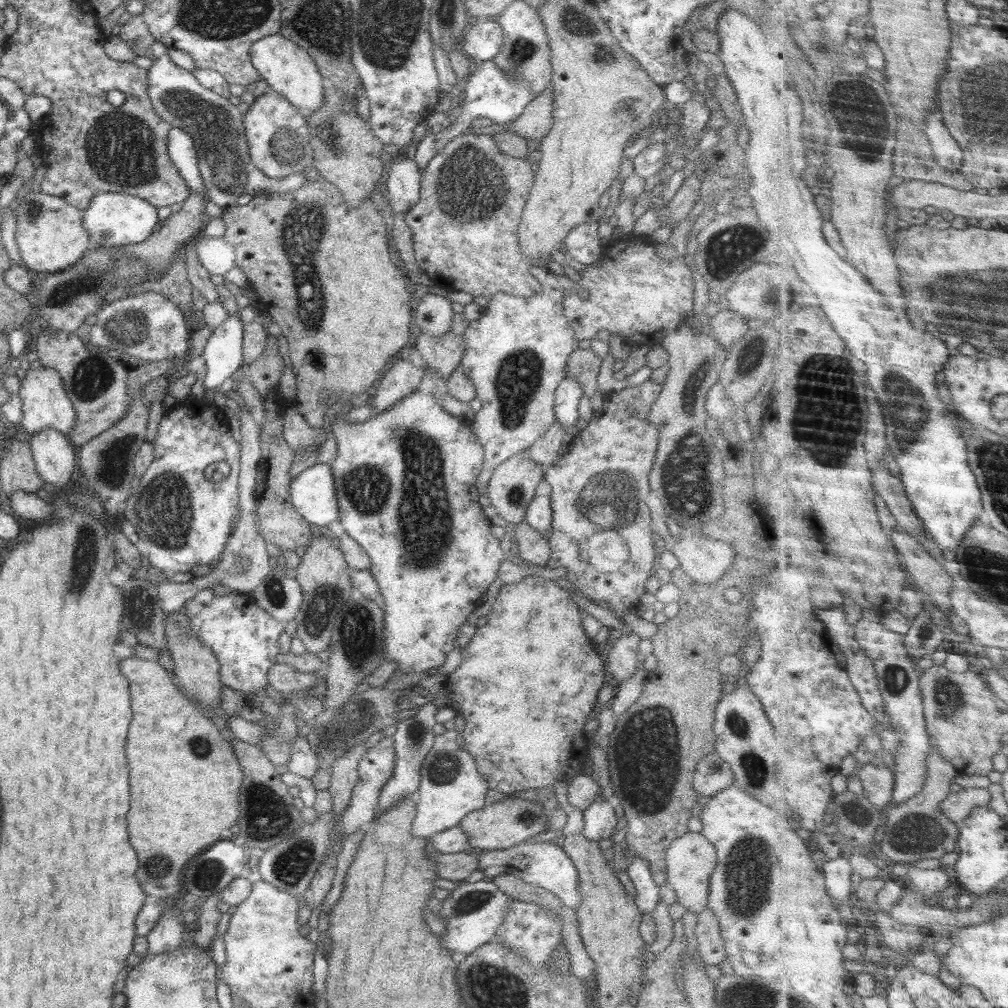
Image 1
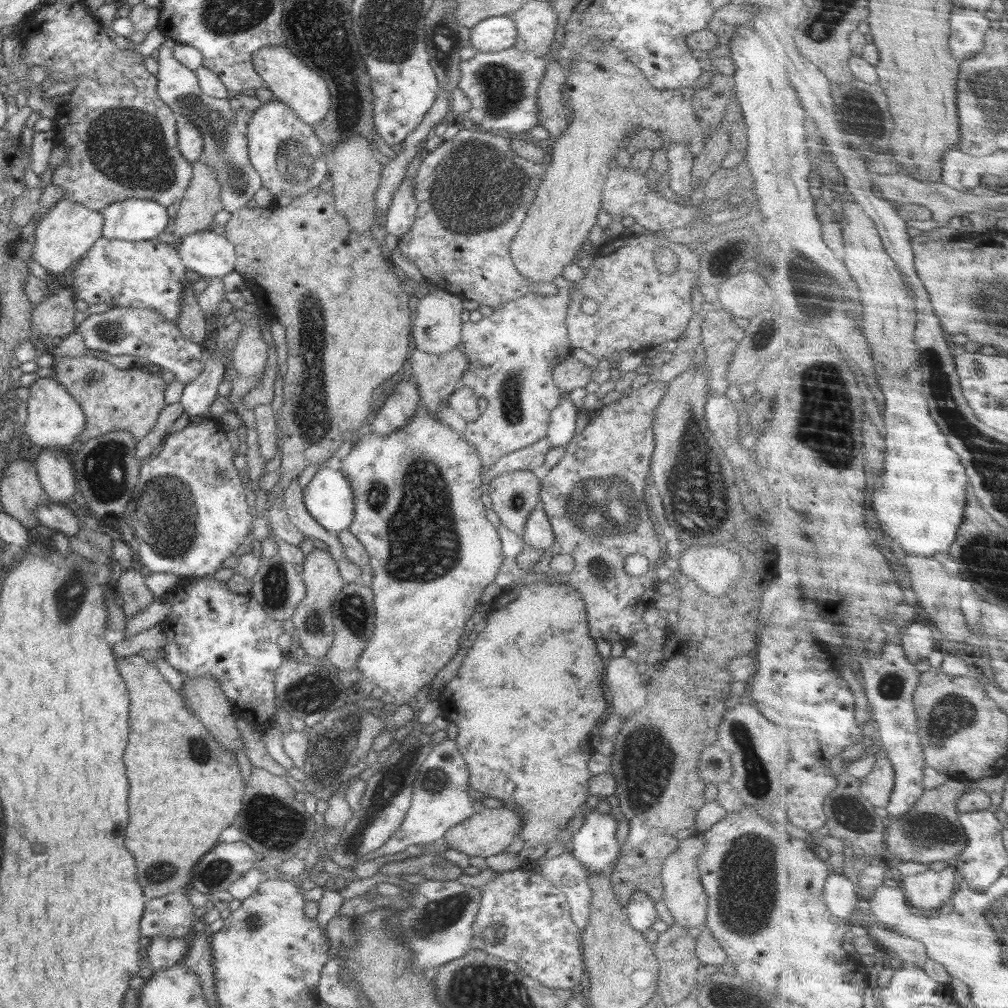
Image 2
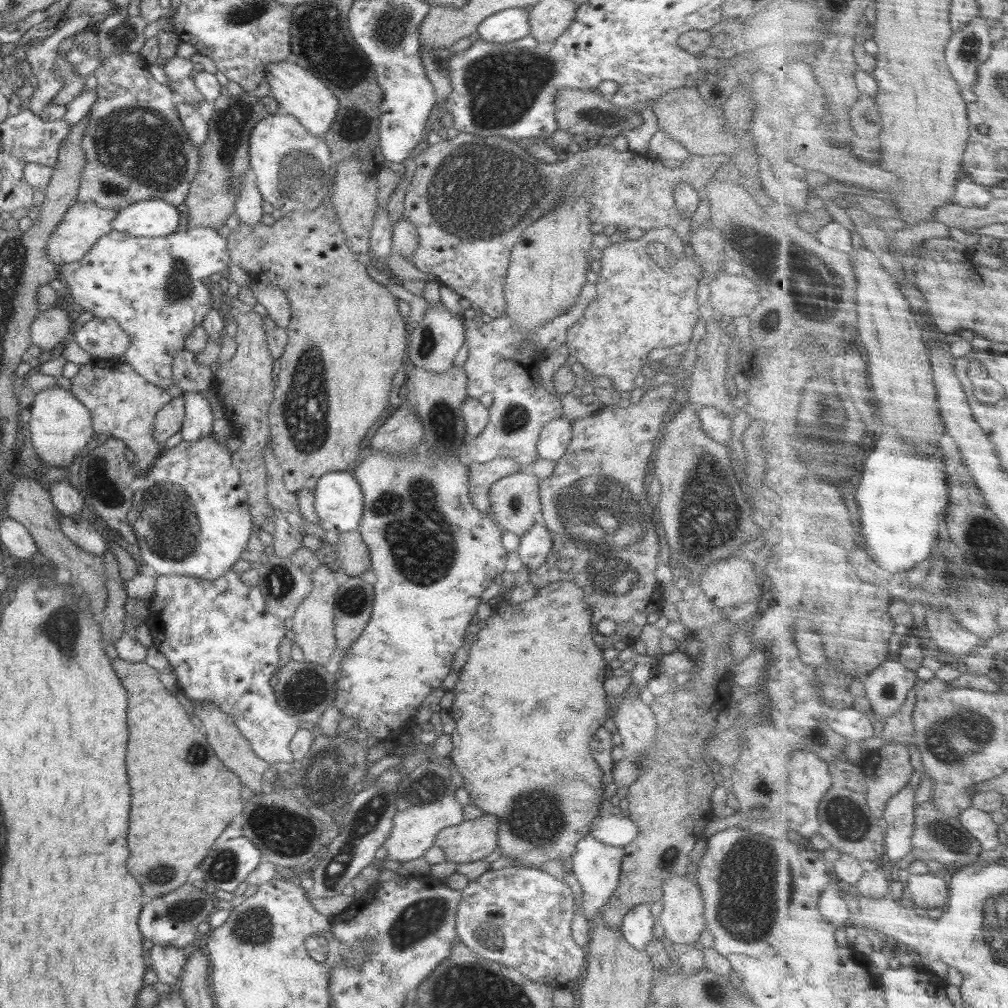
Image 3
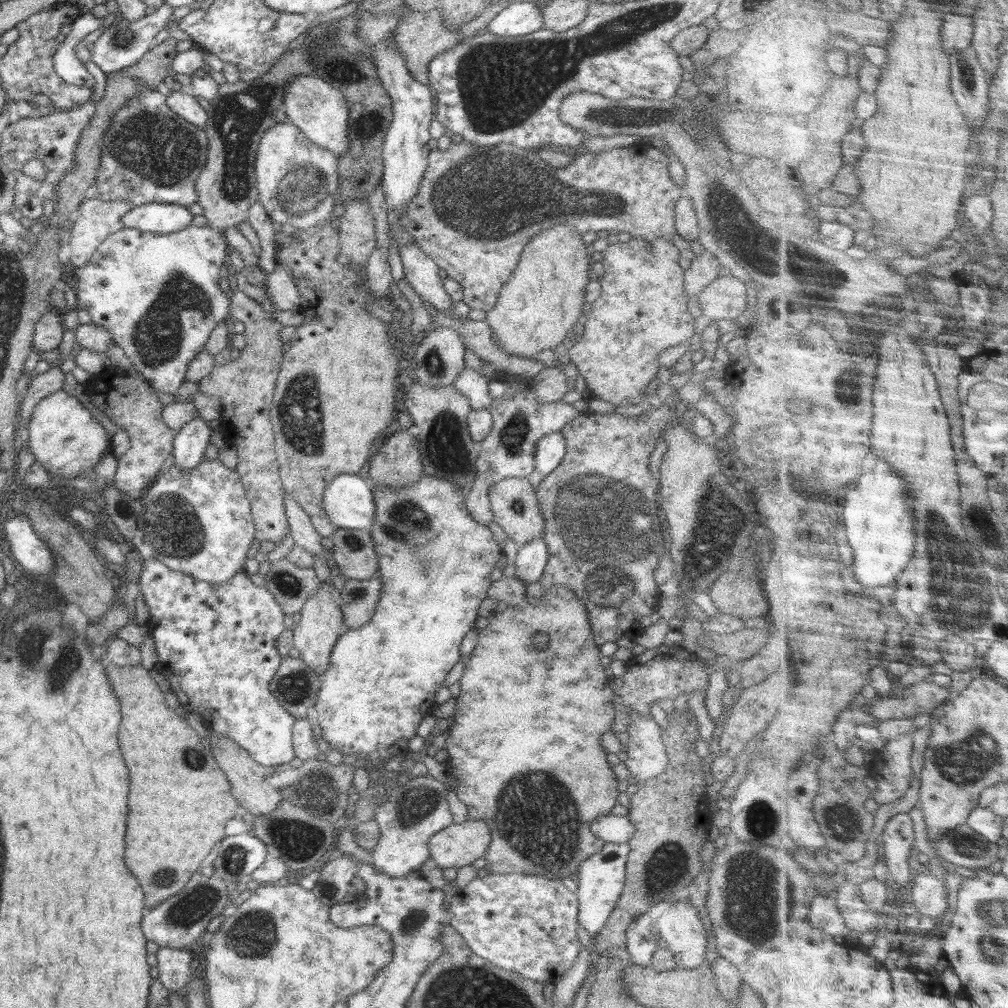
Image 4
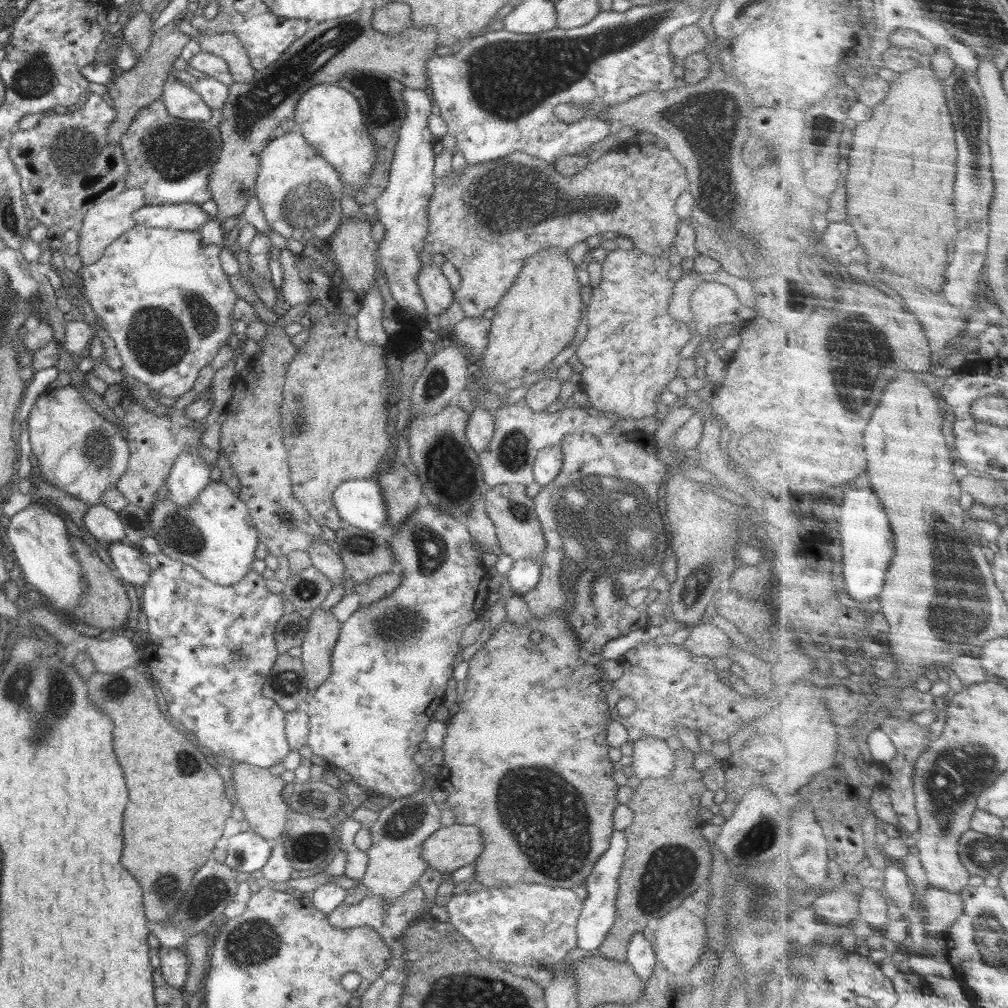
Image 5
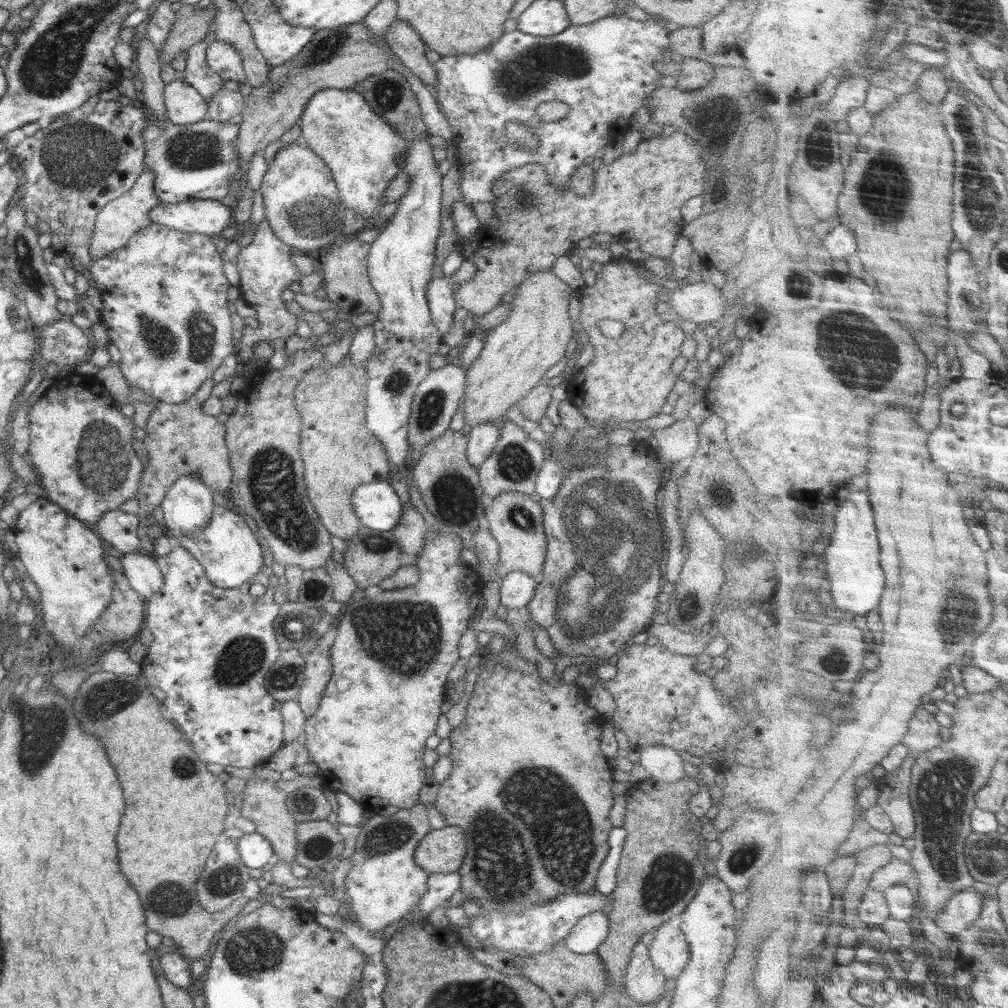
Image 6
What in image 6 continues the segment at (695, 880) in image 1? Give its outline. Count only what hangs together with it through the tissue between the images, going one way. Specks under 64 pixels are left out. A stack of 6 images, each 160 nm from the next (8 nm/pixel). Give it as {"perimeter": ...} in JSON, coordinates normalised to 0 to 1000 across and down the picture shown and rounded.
{"perimeter":[[[665,915],[657,916],[651,923],[644,939],[647,956],[663,971],[670,971],[683,956],[685,941],[675,921]]]}

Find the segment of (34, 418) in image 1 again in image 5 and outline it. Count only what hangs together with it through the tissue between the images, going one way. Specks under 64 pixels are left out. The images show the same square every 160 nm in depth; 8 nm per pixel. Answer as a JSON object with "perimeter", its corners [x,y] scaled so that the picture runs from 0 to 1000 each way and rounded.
{"perimeter":[[[67,381],[42,390],[36,396],[27,416],[31,446],[40,460],[38,467],[42,474],[56,484],[87,498],[89,502],[100,499],[101,489],[107,483],[116,484],[114,480],[127,462],[126,437],[117,423],[91,406],[73,383]]]}

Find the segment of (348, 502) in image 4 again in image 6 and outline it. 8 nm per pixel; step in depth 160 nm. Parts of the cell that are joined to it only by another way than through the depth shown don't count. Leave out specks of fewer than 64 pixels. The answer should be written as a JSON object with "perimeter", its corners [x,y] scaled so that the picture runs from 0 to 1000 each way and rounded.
{"perimeter":[[[386,476],[356,480],[349,489],[348,501],[360,522],[378,527],[388,527],[400,505]]]}

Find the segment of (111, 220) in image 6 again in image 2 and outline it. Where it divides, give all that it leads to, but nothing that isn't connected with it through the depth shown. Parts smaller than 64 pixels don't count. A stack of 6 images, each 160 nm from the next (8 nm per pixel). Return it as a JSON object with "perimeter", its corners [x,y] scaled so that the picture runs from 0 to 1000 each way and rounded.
{"perimeter":[[[58,197],[48,208],[48,212],[38,219],[31,255],[53,274],[62,273],[91,246],[101,235],[103,215],[98,209],[85,206],[69,197]]]}

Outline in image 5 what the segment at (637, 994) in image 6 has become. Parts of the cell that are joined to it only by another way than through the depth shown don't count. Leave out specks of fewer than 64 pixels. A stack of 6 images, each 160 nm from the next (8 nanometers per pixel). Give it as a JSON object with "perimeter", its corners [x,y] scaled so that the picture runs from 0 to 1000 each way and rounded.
{"perimeter":[[[630,925],[626,929],[622,938],[621,953],[642,976],[653,952],[647,935],[643,934],[637,925]]]}

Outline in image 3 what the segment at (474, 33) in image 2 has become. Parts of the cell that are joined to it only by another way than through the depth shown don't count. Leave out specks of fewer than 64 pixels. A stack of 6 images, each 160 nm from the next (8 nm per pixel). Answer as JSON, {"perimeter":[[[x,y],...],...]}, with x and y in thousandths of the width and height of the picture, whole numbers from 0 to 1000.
{"perimeter":[[[503,8],[483,16],[473,32],[480,42],[500,44],[520,38],[526,32],[523,8]]]}

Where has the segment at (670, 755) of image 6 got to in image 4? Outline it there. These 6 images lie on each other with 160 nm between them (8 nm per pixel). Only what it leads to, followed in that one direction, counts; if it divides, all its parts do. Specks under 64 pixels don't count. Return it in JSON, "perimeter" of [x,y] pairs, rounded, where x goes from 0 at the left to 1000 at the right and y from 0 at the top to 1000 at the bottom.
{"perimeter":[[[625,706],[627,717],[622,722],[623,743],[619,760],[629,774],[643,774],[657,768],[664,755],[656,722],[645,710]]]}

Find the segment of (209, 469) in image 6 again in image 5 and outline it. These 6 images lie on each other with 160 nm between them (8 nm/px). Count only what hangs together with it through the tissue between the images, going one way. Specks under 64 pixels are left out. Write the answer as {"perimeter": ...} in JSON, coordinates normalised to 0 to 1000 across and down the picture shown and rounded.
{"perimeter":[[[202,363],[198,373],[194,374],[191,384],[177,396],[173,402],[168,404],[167,412],[156,413],[152,408],[142,404],[132,395],[132,400],[124,407],[123,418],[126,430],[123,431],[128,442],[128,455],[126,465],[114,480],[116,485],[126,493],[129,500],[138,502],[141,506],[149,508],[150,504],[157,498],[156,488],[161,484],[163,477],[169,470],[170,462],[181,447],[194,445],[207,464],[210,460],[220,462],[222,460],[219,449],[202,443],[198,434],[202,431],[204,423],[196,426],[198,417],[188,417],[183,413],[182,407],[188,401],[196,397],[196,391],[203,389],[209,383],[213,369],[209,363]]]}

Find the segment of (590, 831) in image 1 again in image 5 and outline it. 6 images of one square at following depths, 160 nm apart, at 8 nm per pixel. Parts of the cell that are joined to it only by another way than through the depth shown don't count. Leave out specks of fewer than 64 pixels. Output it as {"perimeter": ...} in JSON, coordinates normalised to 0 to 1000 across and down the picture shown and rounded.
{"perimeter":[[[609,823],[605,839],[587,860],[585,869],[580,871],[582,889],[578,893],[577,903],[572,913],[572,939],[592,945],[603,924],[610,916],[610,895],[614,882],[614,869],[619,857],[619,846],[623,842],[622,831],[617,823]]]}

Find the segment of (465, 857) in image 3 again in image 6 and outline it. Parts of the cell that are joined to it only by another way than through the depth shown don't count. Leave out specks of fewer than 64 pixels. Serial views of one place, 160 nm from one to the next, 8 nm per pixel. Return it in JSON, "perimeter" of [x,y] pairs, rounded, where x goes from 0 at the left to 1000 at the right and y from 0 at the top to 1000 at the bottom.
{"perimeter":[[[442,818],[428,822],[414,837],[411,853],[427,866],[454,865],[462,848],[461,825]]]}

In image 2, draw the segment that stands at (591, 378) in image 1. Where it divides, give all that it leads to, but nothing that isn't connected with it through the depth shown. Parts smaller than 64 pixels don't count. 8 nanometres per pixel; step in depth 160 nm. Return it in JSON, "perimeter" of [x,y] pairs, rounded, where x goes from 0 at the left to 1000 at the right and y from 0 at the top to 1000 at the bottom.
{"perimeter":[[[563,353],[550,365],[550,379],[557,389],[561,390],[565,390],[571,385],[580,385],[586,377],[586,363],[572,355]]]}

